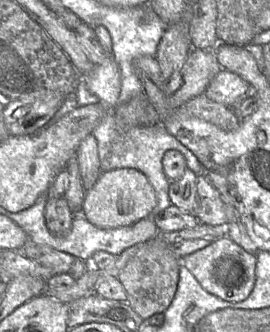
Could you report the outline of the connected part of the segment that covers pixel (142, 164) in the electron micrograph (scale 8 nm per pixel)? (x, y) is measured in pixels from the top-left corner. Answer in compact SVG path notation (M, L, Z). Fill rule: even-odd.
M109 111L95 127L92 134L97 141L101 173L118 168L131 168L139 170L149 180L150 184L154 188L157 203L152 212L147 217L143 218L143 221L151 223L151 225L153 225L153 229L157 229L154 224L155 216L171 205L168 193L170 181L165 175L162 167L162 157L164 153L170 149L178 150L184 155L189 169L197 175L204 175L203 166L198 158L176 137L167 131L163 123L153 126L143 125L131 129L120 129L115 125L112 111Z

